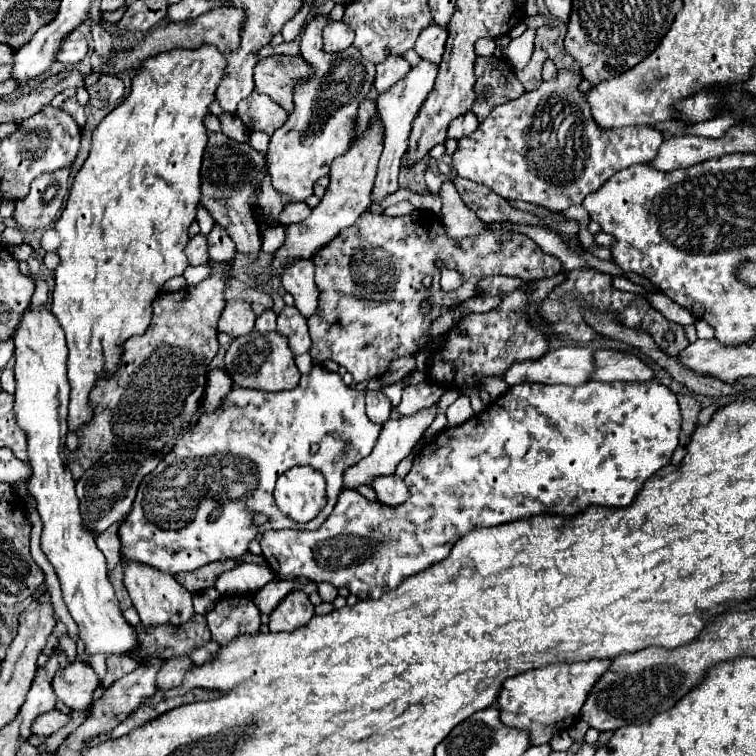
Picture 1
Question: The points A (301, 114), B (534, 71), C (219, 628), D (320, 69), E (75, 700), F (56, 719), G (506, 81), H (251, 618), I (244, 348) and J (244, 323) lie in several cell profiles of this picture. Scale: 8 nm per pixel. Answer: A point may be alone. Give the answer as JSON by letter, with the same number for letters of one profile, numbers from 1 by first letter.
{"A":1,"B":2,"C":3,"D":1,"E":4,"F":5,"G":6,"H":3,"I":7,"J":8}

